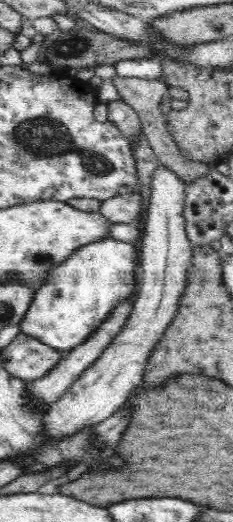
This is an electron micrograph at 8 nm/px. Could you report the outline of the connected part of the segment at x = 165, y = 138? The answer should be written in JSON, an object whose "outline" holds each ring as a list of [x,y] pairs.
{"outline":[[[118,76],[114,78],[114,83],[120,95],[120,100],[129,104],[139,116],[143,135],[152,146],[152,149],[154,149],[158,162],[162,163],[162,165],[169,170],[174,171],[185,183],[191,183],[199,179],[199,176],[208,174],[208,171],[210,171],[208,164],[200,161],[188,160],[170,134],[166,118],[160,110],[161,100],[168,93],[169,85],[164,84],[164,81],[144,80],[144,78],[122,79]]]}

